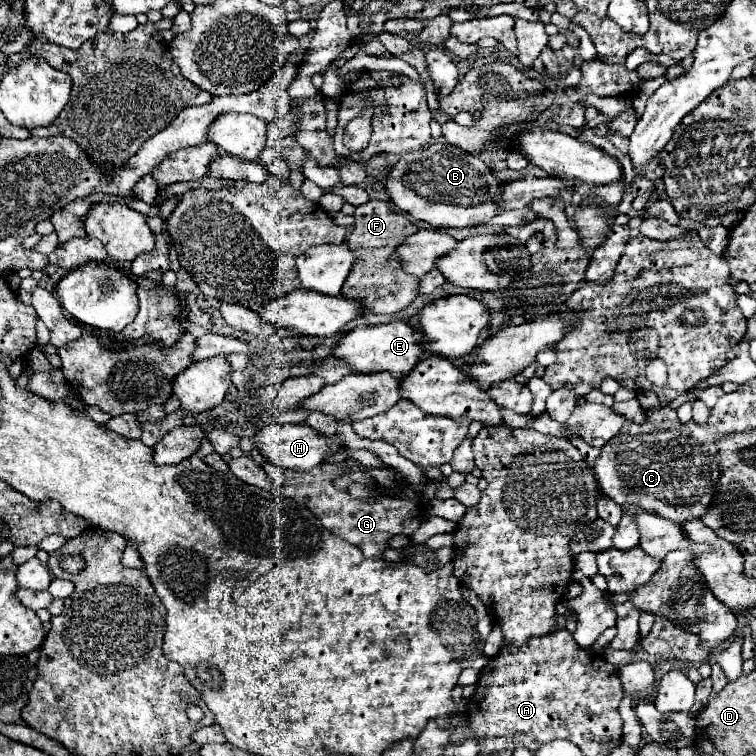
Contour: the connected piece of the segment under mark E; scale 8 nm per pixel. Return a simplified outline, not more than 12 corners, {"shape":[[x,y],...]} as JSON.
{"shape":[[402,320],[358,326],[332,356],[350,370],[408,374],[422,334]]}

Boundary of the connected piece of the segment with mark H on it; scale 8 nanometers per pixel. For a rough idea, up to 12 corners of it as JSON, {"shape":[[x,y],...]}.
{"shape":[[270,424],[254,442],[264,458],[310,472],[342,446],[306,424]]}

